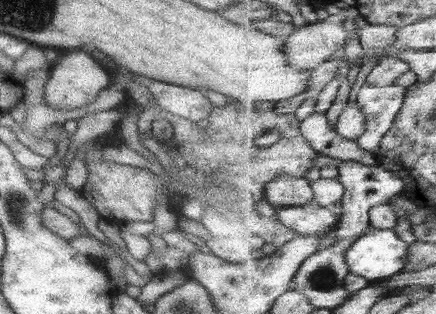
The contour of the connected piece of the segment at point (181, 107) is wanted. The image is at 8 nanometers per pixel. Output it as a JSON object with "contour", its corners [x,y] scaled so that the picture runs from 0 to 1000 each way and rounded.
{"contour":[[[356,255],[339,274],[356,328],[381,357],[440,382],[450,395],[472,395],[491,338],[452,287]]]}

